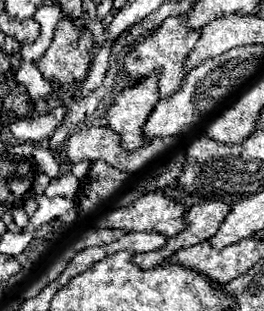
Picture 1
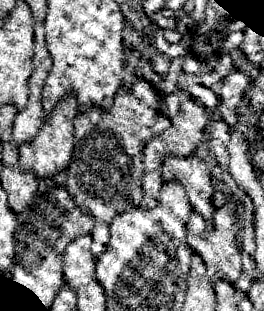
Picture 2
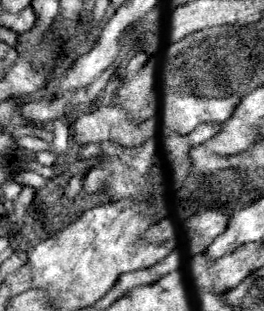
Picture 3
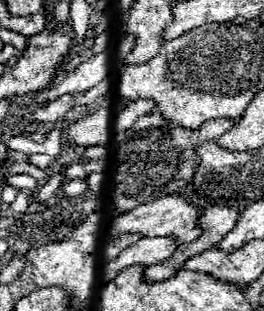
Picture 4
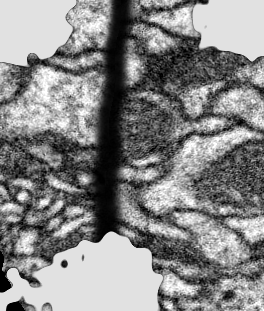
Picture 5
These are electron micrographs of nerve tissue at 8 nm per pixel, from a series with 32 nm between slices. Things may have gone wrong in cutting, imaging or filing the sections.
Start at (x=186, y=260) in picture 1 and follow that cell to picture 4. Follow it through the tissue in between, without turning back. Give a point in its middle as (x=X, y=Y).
(x=243, y=267)

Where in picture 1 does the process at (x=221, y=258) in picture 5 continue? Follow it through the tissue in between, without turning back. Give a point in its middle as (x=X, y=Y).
(x=167, y=51)

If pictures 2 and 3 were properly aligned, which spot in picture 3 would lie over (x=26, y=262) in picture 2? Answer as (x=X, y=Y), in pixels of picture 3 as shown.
(x=262, y=182)

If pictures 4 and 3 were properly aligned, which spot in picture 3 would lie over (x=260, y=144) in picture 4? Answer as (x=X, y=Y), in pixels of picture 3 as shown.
(x=251, y=147)

